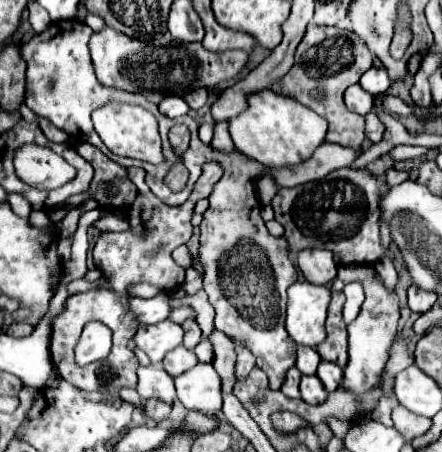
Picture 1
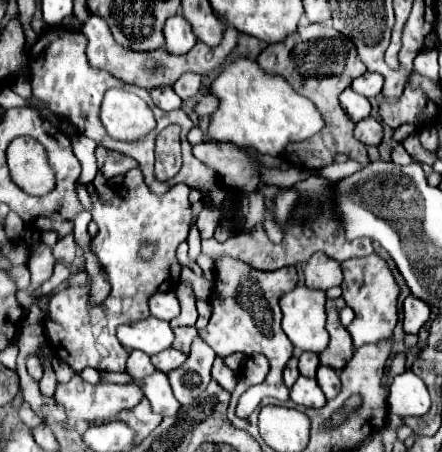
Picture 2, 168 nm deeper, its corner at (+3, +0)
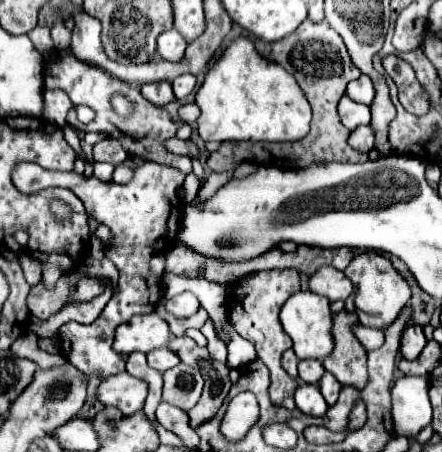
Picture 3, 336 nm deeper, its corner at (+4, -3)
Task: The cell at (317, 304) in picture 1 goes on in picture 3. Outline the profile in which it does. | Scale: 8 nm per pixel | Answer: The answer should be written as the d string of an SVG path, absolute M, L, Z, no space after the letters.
M296 292L294 296L288 298L288 302L282 306L280 312L280 322L284 332L292 338L294 342L294 352L300 360L304 358L316 358L322 360L324 356L330 354L334 348L334 340L330 336L330 326L332 326L332 312L330 312L330 302L324 296L318 296L314 292Z

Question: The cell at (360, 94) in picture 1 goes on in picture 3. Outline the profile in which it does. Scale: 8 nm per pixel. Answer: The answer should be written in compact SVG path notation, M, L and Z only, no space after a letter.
M344 96L338 104L338 114L340 114L340 120L342 124L348 128L348 130L354 130L362 124L370 124L370 108L366 104L360 104L360 102L354 102L350 100L348 96Z

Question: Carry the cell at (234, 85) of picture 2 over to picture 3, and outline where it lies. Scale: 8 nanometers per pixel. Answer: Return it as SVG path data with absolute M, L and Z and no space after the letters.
M236 38L220 60L208 70L204 84L196 92L196 104L200 106L202 114L198 118L198 134L204 142L294 142L308 134L310 130L310 104L304 98L300 86L294 82L294 76L282 70L278 64L266 62L260 54L256 54L254 44L248 38Z

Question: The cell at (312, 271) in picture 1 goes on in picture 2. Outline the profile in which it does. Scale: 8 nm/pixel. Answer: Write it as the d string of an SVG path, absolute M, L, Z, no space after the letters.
M315 253L305 269L305 285L311 289L321 289L327 291L331 287L339 287L343 283L343 271L341 265L335 263L335 259L329 259L323 253Z

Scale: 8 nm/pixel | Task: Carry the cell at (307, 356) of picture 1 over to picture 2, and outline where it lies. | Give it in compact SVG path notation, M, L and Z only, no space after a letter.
M301 353L299 355L299 373L303 377L315 377L319 367L319 357L315 353Z

